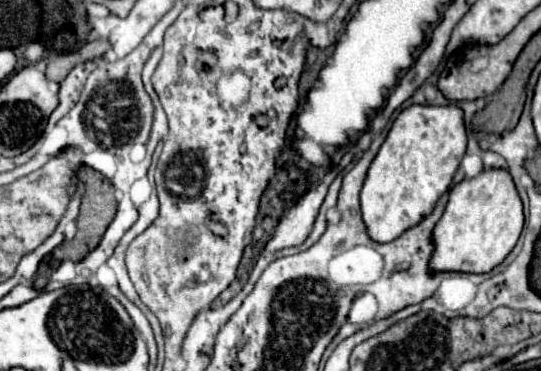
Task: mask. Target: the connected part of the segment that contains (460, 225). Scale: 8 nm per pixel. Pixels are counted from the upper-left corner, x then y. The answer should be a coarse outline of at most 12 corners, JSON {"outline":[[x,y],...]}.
{"outline":[[508,170],[450,190],[430,272],[484,274],[522,232]]}

